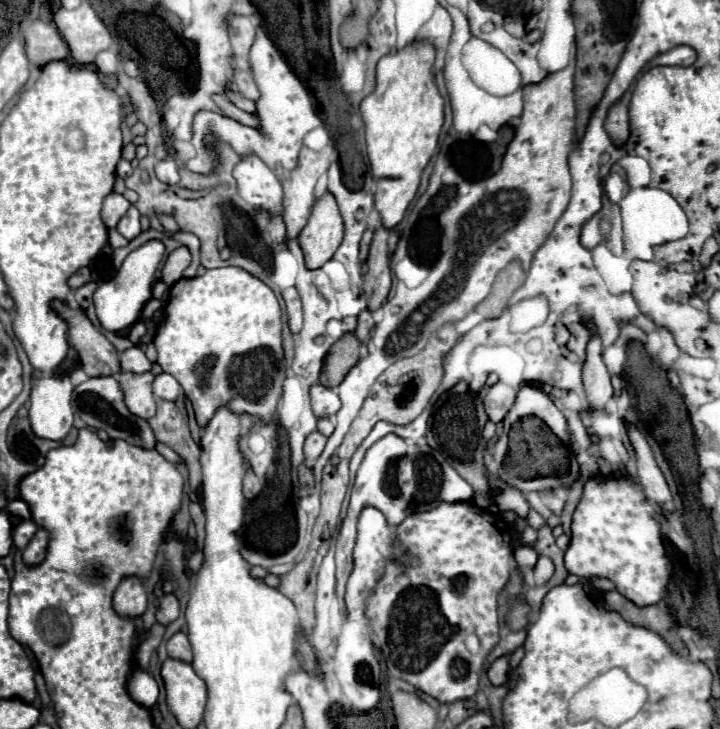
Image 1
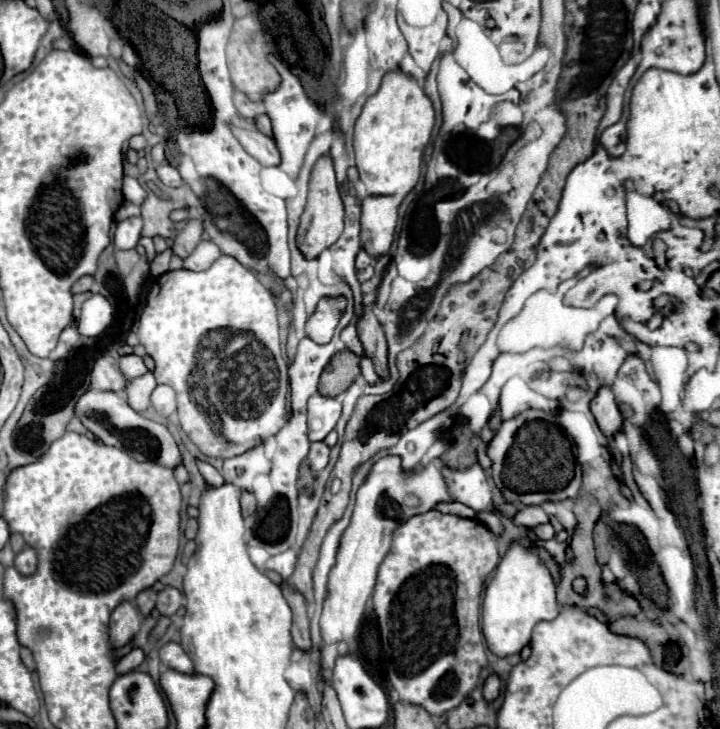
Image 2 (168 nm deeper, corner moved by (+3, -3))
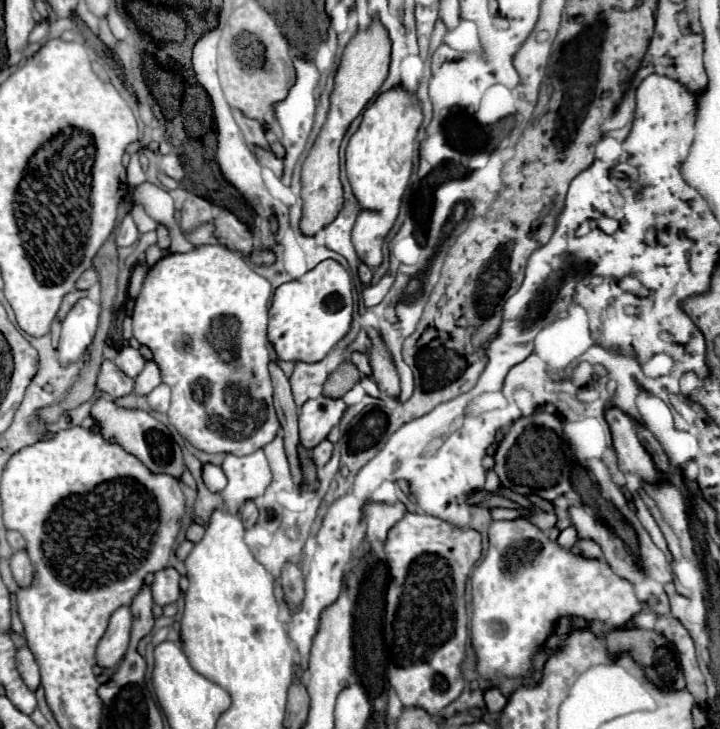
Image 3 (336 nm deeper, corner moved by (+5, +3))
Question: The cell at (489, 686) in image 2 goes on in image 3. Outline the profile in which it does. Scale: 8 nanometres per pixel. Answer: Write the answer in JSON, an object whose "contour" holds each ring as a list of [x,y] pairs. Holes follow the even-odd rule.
{"contour":[[[490,687],[484,691],[484,701],[490,713],[500,713],[502,707],[506,705],[506,697],[496,687]]]}

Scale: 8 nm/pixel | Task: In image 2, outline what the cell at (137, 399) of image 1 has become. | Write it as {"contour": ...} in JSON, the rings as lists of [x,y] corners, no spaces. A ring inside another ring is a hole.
{"contour":[[[148,371],[146,375],[130,381],[126,385],[126,397],[128,397],[128,405],[134,409],[134,411],[144,411],[146,407],[150,407],[150,395],[156,387],[156,379],[154,375]]]}

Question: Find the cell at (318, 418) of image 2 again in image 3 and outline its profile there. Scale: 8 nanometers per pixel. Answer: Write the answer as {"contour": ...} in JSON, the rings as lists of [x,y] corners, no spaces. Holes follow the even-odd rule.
{"contour":[[[324,395],[308,399],[300,413],[300,443],[306,449],[314,449],[320,441],[324,441],[330,429],[338,425],[344,407],[346,403],[342,399],[330,399]]]}

